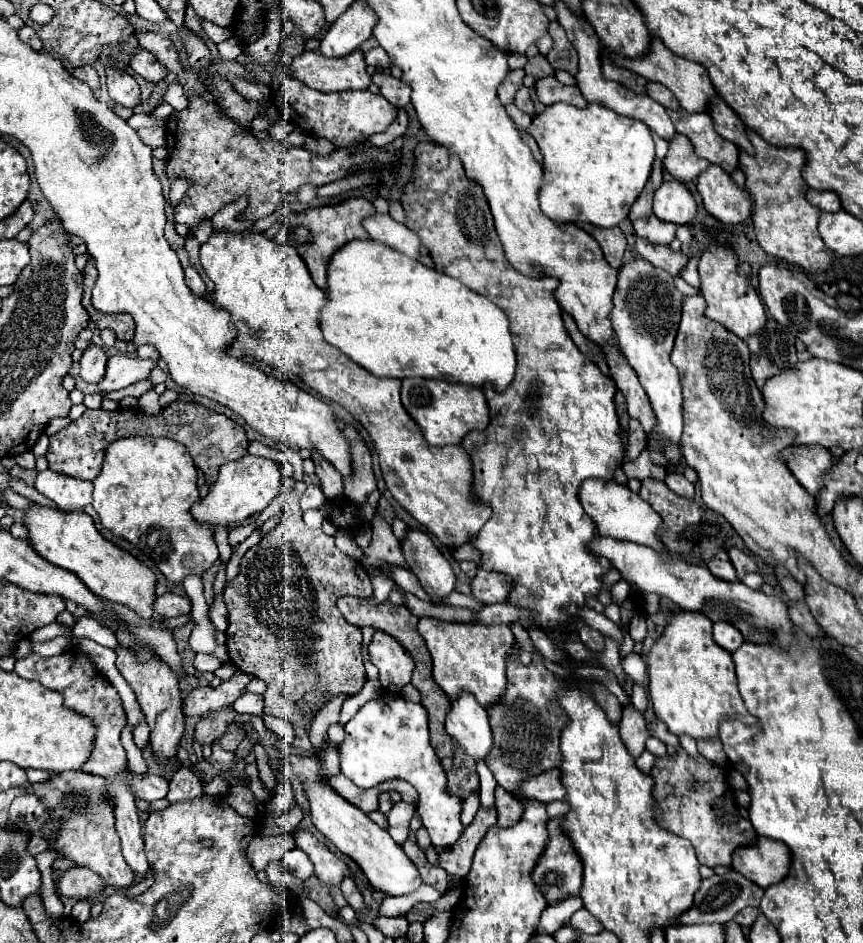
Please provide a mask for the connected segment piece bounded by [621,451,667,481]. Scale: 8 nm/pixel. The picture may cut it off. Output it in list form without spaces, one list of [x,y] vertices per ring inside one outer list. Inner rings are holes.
[[[643,451],[637,459],[633,461],[627,461],[621,465],[623,473],[629,477],[629,479],[647,479],[647,477],[655,477],[655,479],[665,479],[665,473],[667,469],[665,467],[655,467],[651,463],[651,459],[647,459],[647,451]]]

